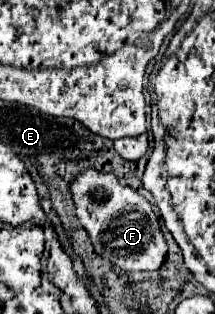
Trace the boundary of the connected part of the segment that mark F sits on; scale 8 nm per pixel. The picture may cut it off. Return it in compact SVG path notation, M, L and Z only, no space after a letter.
M86 170L72 184L72 198L74 198L74 206L76 206L76 216L78 216L80 224L86 228L86 232L90 234L94 250L100 256L104 256L106 260L110 260L112 264L116 264L118 268L128 270L128 272L132 272L132 270L158 270L162 266L162 262L166 258L166 250L168 250L166 240L160 232L160 224L158 224L158 218L156 218L152 206L136 190L122 186L114 174Z

